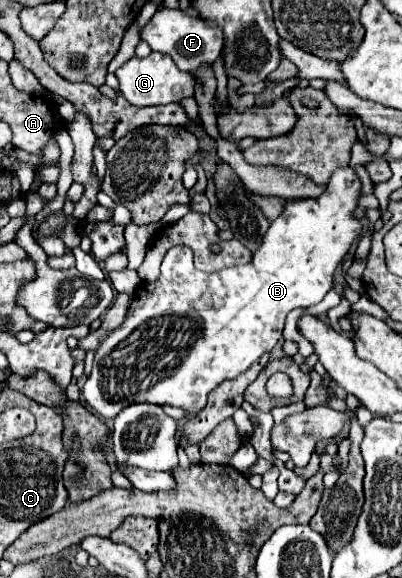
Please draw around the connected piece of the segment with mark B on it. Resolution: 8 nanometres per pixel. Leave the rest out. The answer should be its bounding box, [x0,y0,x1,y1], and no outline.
[81,165,363,417]

